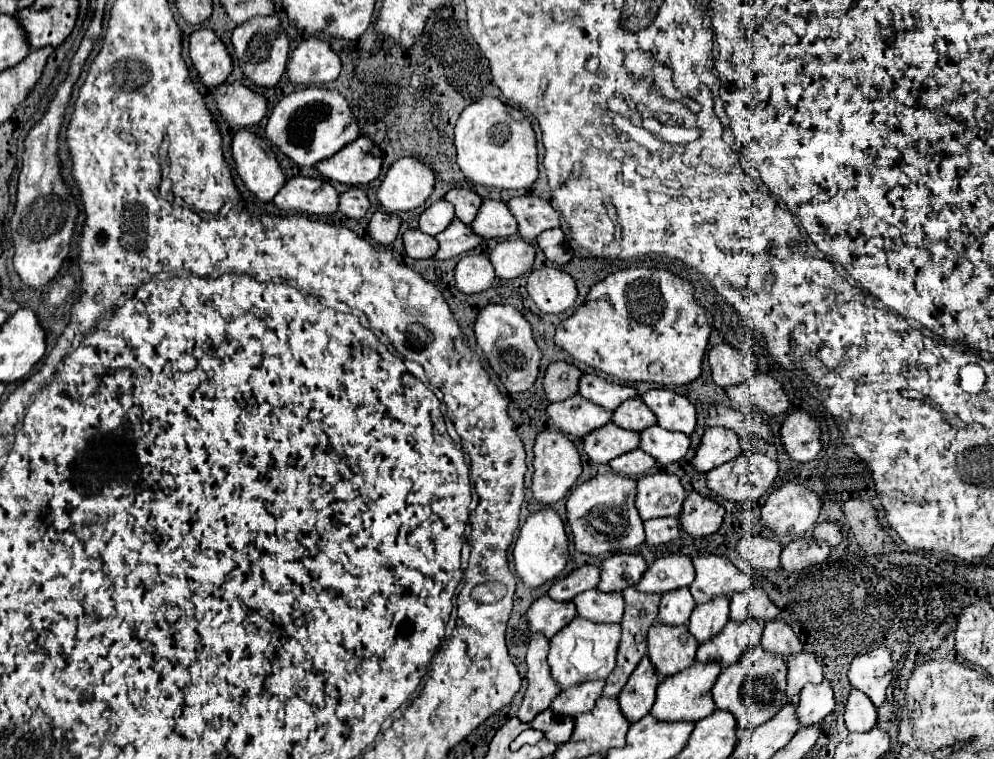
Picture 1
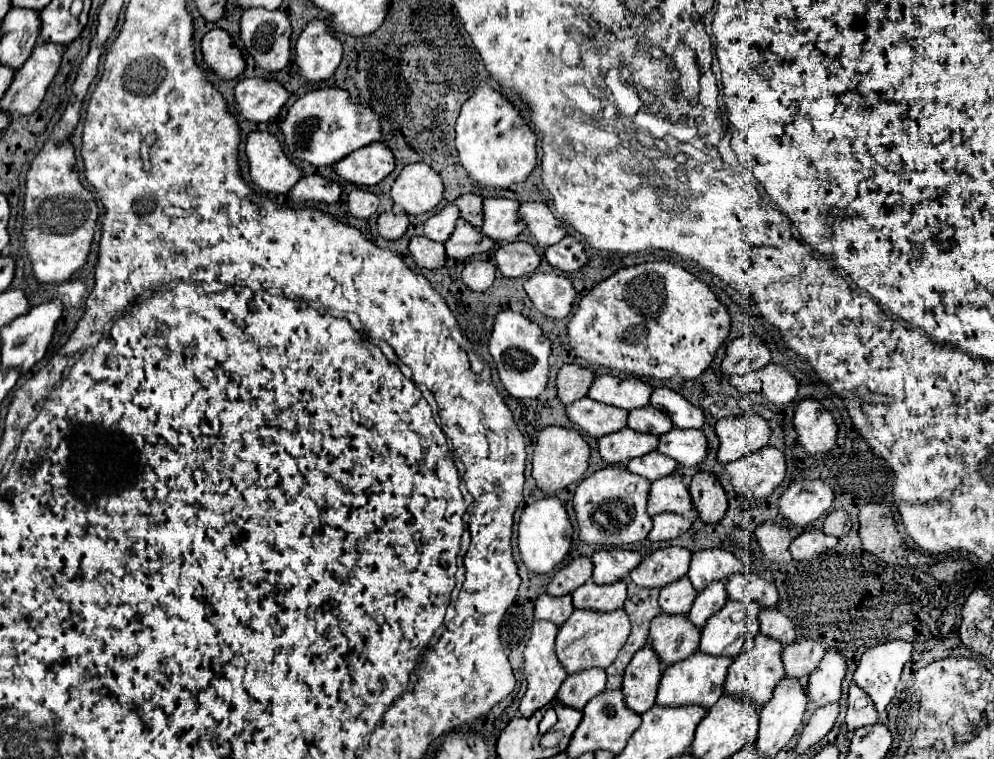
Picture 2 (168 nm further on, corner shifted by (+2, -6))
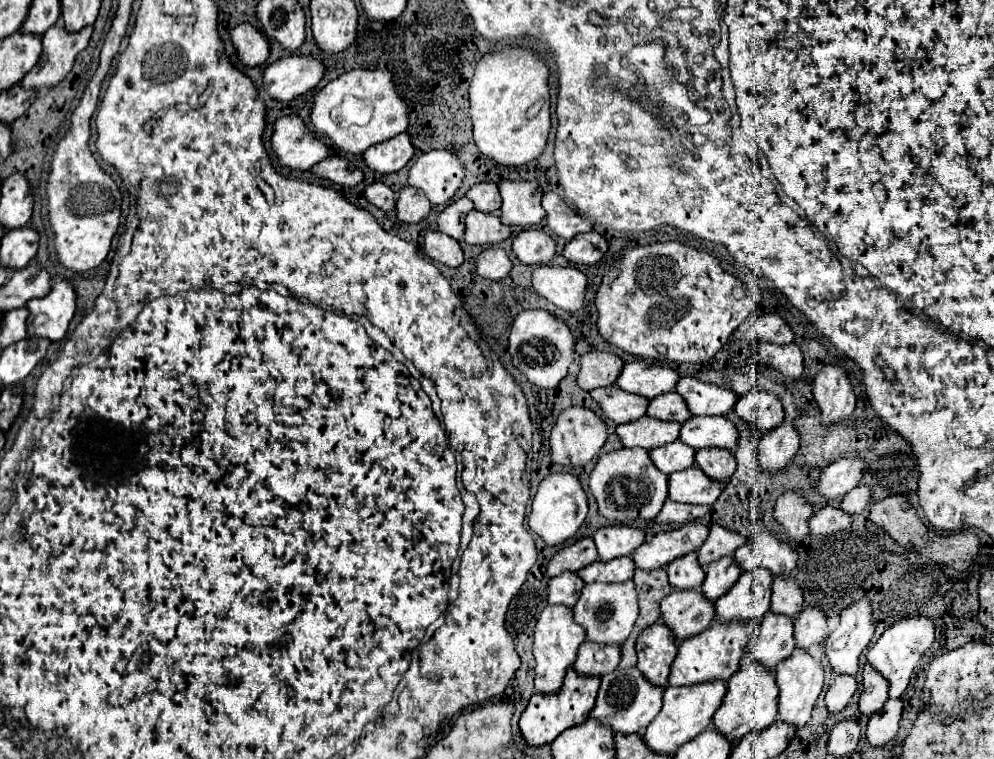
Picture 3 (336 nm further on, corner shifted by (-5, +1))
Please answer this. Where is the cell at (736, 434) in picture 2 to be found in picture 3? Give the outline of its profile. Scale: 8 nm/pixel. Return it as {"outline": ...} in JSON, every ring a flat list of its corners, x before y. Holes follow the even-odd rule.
{"outline":[[761,390,741,396,733,410,741,416,741,420,755,424,763,432,779,426,785,416,781,400,775,398,773,394,761,392]]}

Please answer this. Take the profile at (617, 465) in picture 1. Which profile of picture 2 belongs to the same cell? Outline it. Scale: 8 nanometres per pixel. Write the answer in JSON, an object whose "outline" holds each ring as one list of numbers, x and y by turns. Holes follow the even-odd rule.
{"outline":[[652,451,652,453,646,453,642,457,630,459,626,463,626,469,630,473,636,473,636,475,648,479,648,481,656,481,660,477,670,475,676,469,676,461,668,459,666,455,660,455,658,451]]}

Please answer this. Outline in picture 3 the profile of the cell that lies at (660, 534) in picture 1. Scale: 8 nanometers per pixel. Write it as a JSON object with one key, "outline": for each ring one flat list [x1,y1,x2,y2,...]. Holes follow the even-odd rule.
{"outline":[[667,498,655,520,659,524,687,524,687,522,695,522,699,516,703,516,707,512,709,512,709,506,679,504,679,502,673,502]]}

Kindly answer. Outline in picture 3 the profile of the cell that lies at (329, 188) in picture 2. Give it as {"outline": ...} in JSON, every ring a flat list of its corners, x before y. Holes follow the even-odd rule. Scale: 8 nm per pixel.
{"outline":[[329,156,323,162,315,164,311,170,315,176,331,180,341,186,357,186,363,180,363,170,339,156]]}

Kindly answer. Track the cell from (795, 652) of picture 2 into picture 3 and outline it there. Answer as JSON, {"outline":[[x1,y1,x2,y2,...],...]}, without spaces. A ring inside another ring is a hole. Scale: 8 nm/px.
{"outline":[[807,606,795,618,795,640,797,648,809,648,811,644,819,644,829,636,827,616,821,608]]}

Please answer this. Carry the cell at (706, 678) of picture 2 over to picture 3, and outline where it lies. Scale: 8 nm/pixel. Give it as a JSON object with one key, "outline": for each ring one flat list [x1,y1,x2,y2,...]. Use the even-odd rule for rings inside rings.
{"outline":[[741,620,713,622,707,630,679,642,679,654,671,666,669,686,689,686,709,680,729,680,729,676,739,668,739,660,751,640,751,624]]}

